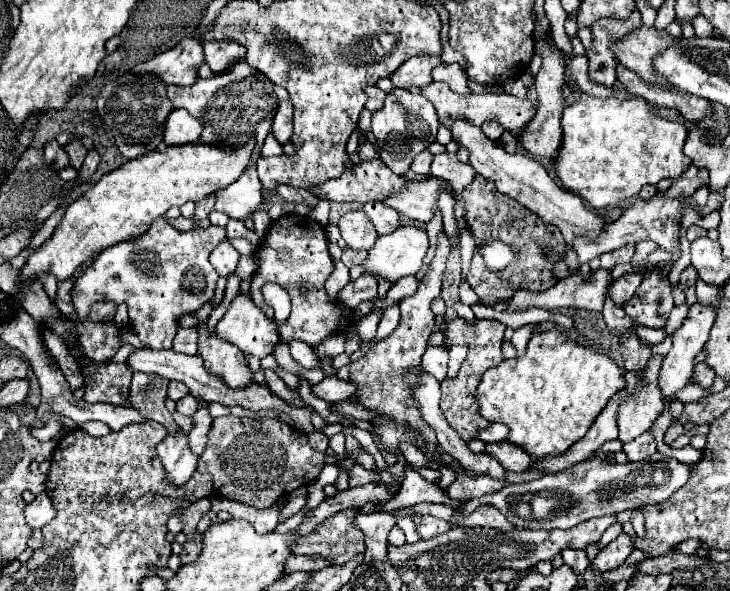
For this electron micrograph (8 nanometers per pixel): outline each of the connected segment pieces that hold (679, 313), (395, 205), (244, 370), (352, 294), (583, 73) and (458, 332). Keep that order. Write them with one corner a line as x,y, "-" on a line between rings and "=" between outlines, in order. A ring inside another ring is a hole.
675,306
675,310
671,312
671,316
667,318
667,324
665,324
663,330
667,330
669,336
671,336
671,334
677,330
677,326
687,318
687,308
689,308
689,306
=
439,178
411,182
411,184
407,184
407,188
401,188
399,192
395,192
395,196
387,196
387,200
383,200
383,204
397,210
399,214
405,214
411,220
429,222
435,214
437,192
441,186
449,188
447,182
439,180
=
207,324
195,326
199,332
197,356
203,358
203,364
209,372
221,376
231,388
243,388
253,382
253,374
243,358
243,352
231,342
217,336
215,330
209,330
=
363,274
361,278
349,282
341,292
339,292
339,302
349,306
351,310
355,310
359,306
359,302
375,298
377,296
377,280
373,276
=
575,56
571,62
567,62
565,74
567,74
567,80
569,78
575,80
581,86
581,90
587,92
587,94
591,94
591,96
603,96
603,98
607,98
607,96
613,96
617,92
617,86
603,88
603,86
593,84
589,80
589,76
587,76
587,58
585,56
=
455,318
445,332
445,348
463,344
467,346
467,358
463,360
459,376
455,380
441,382
441,412
445,420
451,424
451,428
455,428
459,436
463,436
463,440
467,442
475,438
475,432
491,426
489,420
483,420
483,416
479,416
479,406
475,404
475,388
479,386
479,380
487,368
495,368
503,362
503,354
501,354
503,332
505,332
505,324
497,320
477,320
473,326
469,326
463,318

